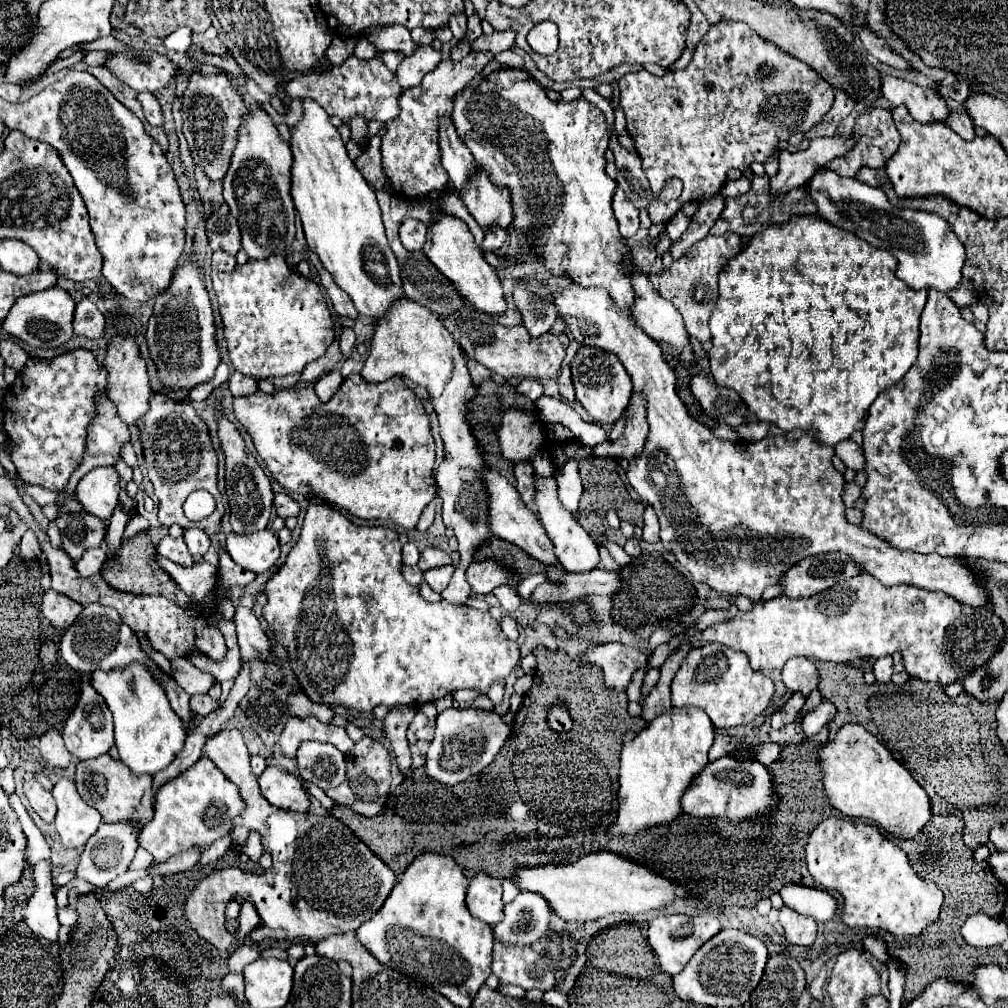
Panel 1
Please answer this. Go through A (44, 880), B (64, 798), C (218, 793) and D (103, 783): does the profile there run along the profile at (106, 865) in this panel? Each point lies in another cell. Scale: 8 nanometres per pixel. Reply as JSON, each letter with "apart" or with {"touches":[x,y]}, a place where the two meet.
{"A":"apart","B":{"touches":[91,835]},"C":{"touches":[139,835]},"D":{"touches":[123,821]}}

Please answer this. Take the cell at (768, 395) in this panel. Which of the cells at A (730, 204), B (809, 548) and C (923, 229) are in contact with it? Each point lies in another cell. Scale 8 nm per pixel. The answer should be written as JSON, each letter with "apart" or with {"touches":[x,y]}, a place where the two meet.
{"A":{"touches":[784,224]},"B":{"touches":[816,436]},"C":{"touches":[875,248]}}

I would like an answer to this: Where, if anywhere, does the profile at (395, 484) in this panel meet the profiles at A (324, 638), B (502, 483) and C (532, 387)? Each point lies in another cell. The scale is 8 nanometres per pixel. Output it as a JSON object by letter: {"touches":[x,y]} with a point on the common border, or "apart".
{"A":{"touches":[321,500]},"B":"apart","C":"apart"}

